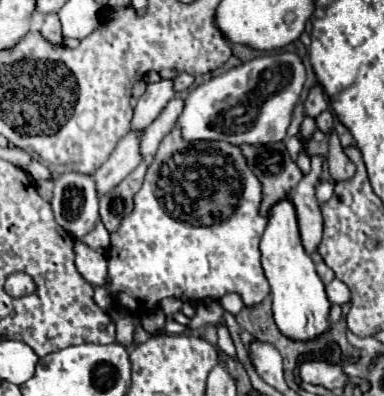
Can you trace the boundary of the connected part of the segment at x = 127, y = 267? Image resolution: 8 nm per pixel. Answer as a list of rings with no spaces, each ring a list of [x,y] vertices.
[[[172,128],[162,144],[158,146],[158,152],[154,156],[154,160],[150,162],[148,166],[148,172],[146,172],[146,178],[144,178],[144,184],[142,188],[136,192],[134,196],[134,208],[130,212],[130,216],[124,216],[118,230],[110,234],[110,254],[108,254],[108,282],[102,284],[102,288],[106,288],[112,298],[116,300],[116,306],[122,310],[122,312],[128,312],[130,316],[136,316],[136,318],[144,318],[144,316],[150,316],[152,312],[156,312],[160,306],[160,302],[164,298],[176,298],[176,300],[182,300],[182,302],[190,302],[194,306],[200,306],[200,304],[210,304],[210,302],[218,302],[222,296],[226,294],[238,294],[244,302],[246,308],[254,308],[258,306],[264,296],[270,294],[270,286],[268,286],[268,280],[264,280],[264,270],[260,266],[260,238],[262,238],[262,232],[266,230],[266,224],[268,224],[268,218],[266,216],[260,216],[260,202],[262,202],[262,184],[260,180],[254,176],[254,172],[250,172],[250,166],[246,164],[246,156],[242,156],[242,150],[234,144],[226,144],[226,142],[208,142],[208,140],[194,140],[194,142],[186,142],[182,140],[182,136],[178,136],[178,128]]]

